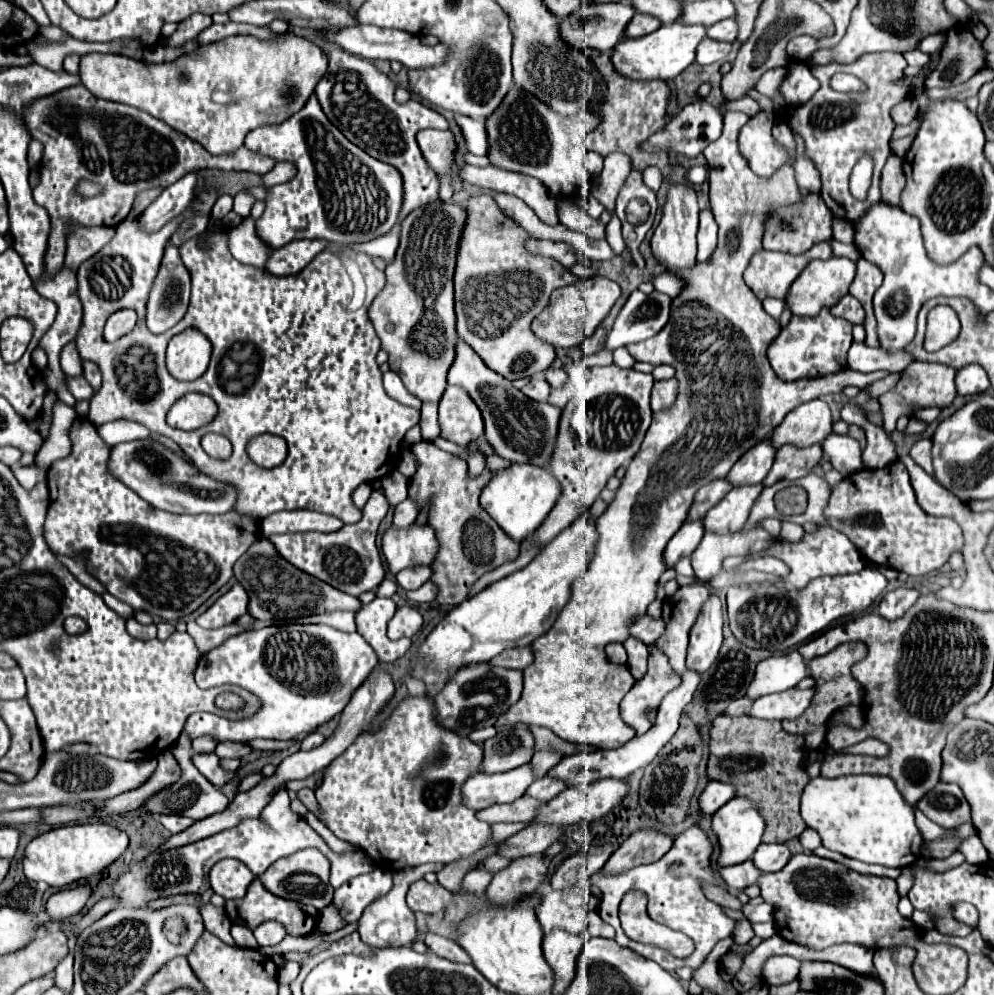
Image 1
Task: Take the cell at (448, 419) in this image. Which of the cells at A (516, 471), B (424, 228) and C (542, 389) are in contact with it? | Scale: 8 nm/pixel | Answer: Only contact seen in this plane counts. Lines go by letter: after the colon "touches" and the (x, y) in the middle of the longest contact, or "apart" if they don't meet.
A: apart
B: touches (442, 394)
C: apart

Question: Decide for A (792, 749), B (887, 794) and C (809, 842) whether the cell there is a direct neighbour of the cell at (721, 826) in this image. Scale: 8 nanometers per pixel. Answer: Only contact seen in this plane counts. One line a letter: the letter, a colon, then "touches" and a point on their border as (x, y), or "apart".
A: touches (757, 810)
B: apart
C: apart

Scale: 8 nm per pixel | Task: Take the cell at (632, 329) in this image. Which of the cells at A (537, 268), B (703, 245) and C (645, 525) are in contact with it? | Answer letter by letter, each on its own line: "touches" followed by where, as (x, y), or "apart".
A: apart
B: apart
C: touches (658, 332)

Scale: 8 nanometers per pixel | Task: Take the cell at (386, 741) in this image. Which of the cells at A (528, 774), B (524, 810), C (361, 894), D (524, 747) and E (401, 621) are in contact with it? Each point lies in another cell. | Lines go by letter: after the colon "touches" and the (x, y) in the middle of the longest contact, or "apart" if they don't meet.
A: touches (460, 792)
B: touches (481, 819)
C: touches (384, 869)
D: touches (482, 759)
E: apart

